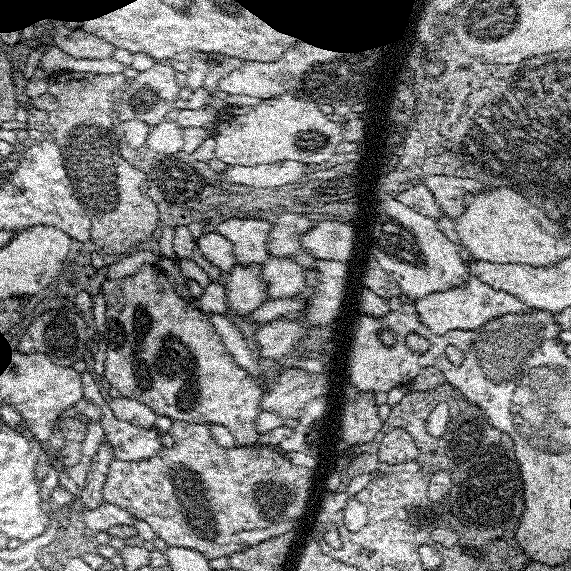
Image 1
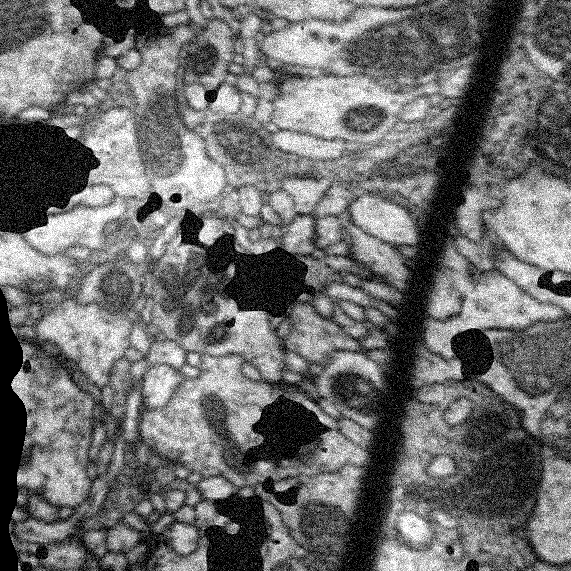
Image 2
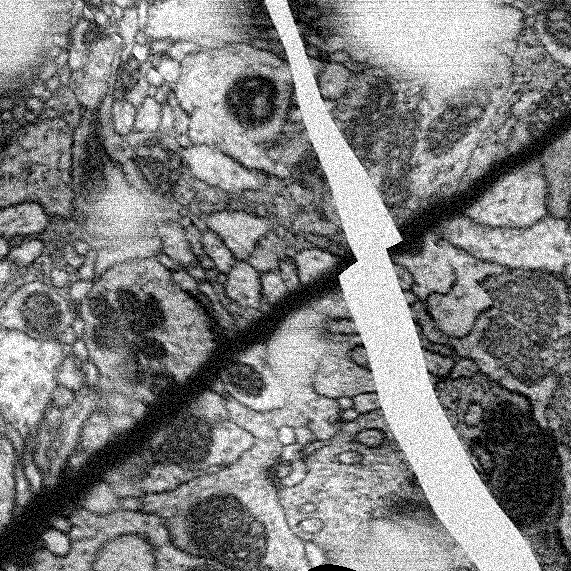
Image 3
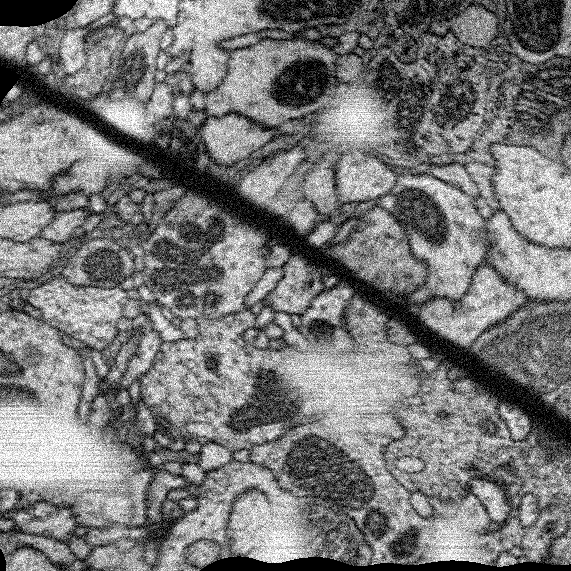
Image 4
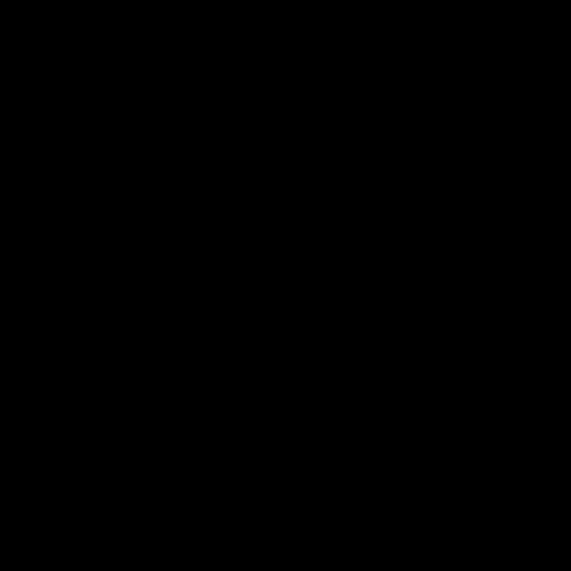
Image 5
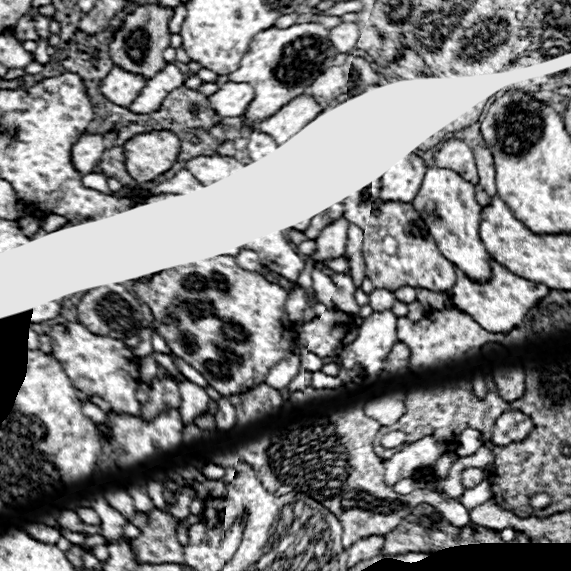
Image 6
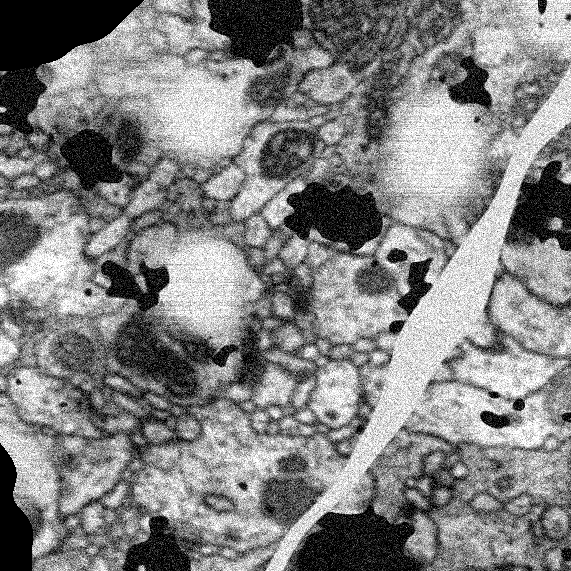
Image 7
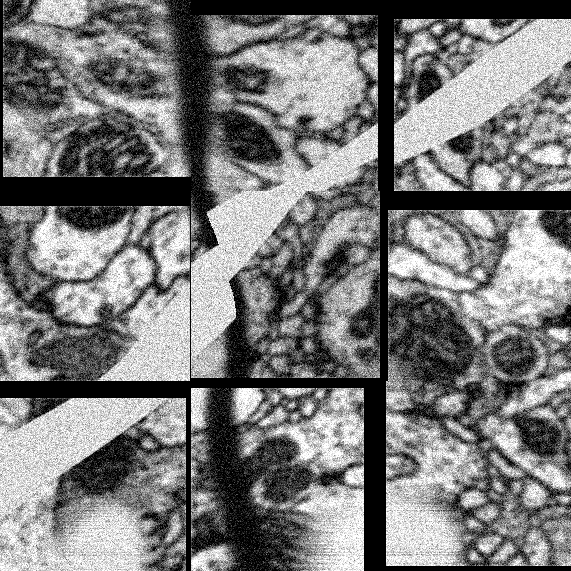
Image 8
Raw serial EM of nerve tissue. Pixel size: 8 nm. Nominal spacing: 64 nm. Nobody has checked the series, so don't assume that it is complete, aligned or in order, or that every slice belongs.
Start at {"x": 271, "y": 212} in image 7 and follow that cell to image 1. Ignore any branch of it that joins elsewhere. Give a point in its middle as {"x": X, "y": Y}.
{"x": 248, "y": 235}

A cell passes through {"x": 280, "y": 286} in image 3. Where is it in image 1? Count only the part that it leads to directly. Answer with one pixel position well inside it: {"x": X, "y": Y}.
{"x": 283, "y": 274}

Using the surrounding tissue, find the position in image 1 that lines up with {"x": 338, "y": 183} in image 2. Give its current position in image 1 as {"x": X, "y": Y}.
{"x": 290, "y": 210}

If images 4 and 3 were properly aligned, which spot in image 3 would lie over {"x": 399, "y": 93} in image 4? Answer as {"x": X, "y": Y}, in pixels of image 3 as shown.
{"x": 393, "y": 112}

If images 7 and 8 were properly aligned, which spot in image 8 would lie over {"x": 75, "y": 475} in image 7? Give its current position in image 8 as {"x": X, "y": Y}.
{"x": 541, "y": 448}

